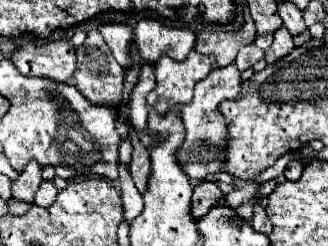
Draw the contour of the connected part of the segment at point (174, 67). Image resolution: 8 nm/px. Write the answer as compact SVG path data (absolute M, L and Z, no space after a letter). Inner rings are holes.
M190 50L188 58L174 62L168 56L162 56L156 62L156 88L148 94L148 104L164 114L174 104L188 104L192 100L194 84L216 66L214 56L202 56L196 50Z

